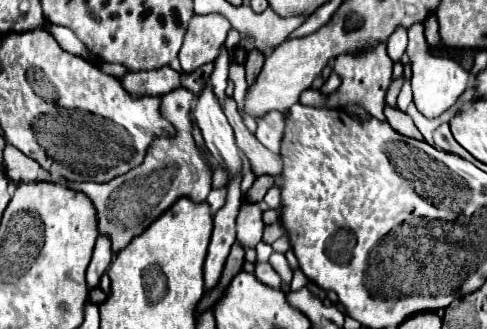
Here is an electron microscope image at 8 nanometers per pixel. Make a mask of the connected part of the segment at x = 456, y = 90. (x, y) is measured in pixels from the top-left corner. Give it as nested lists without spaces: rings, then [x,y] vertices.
[[[416,24],[408,30],[408,50],[406,50],[406,54],[410,58],[410,68],[412,68],[410,84],[412,84],[414,106],[426,118],[438,118],[448,108],[452,108],[458,102],[458,98],[466,92],[470,74],[468,74],[468,70],[464,70],[460,66],[460,62],[430,52],[428,42],[424,38],[424,26],[422,24]]]

